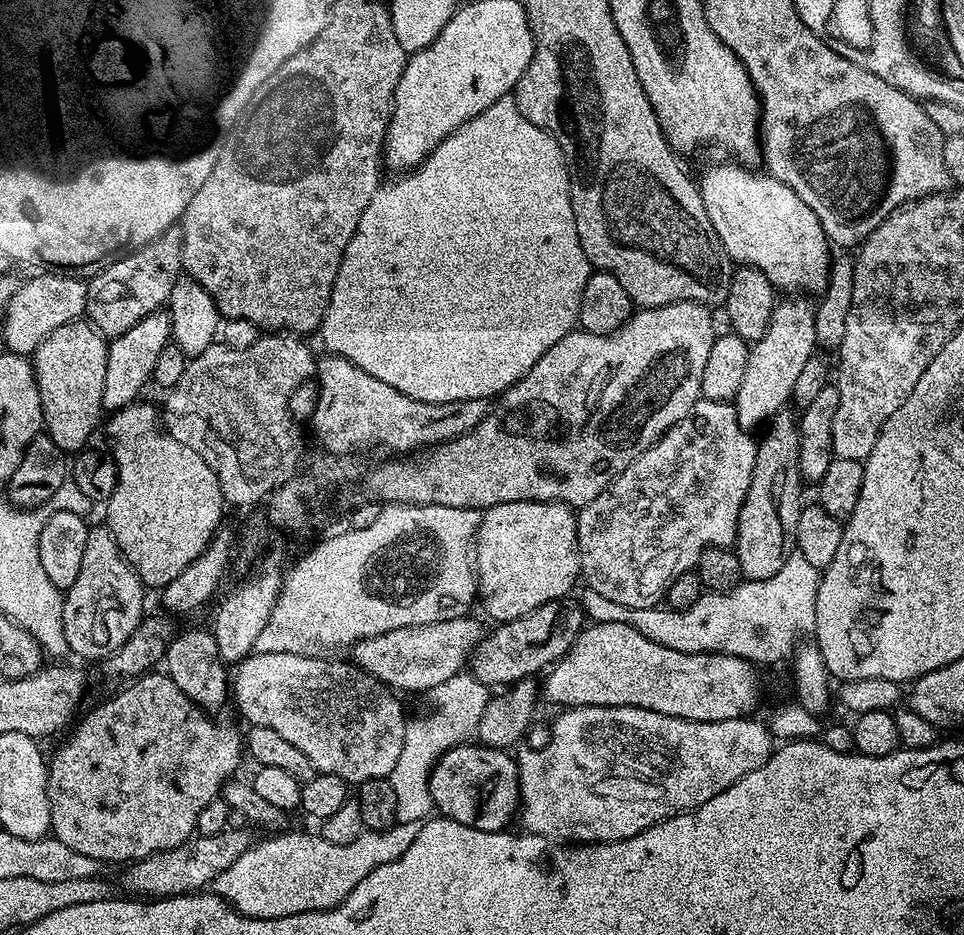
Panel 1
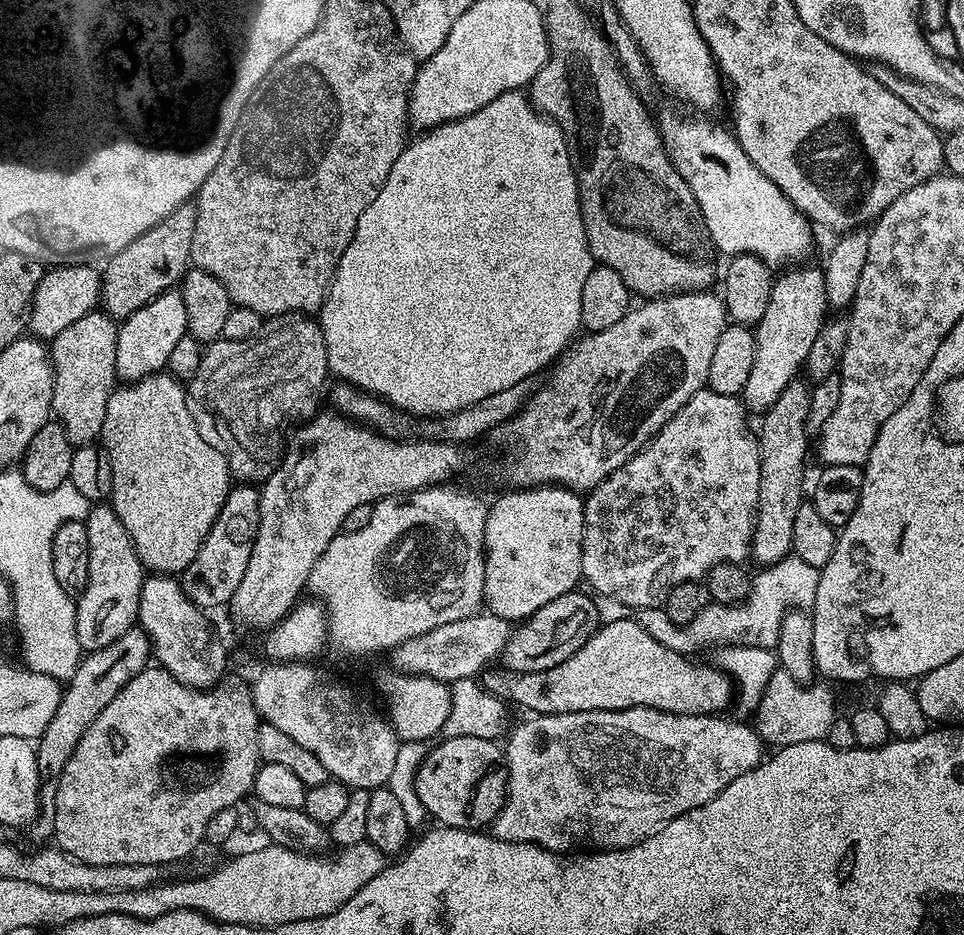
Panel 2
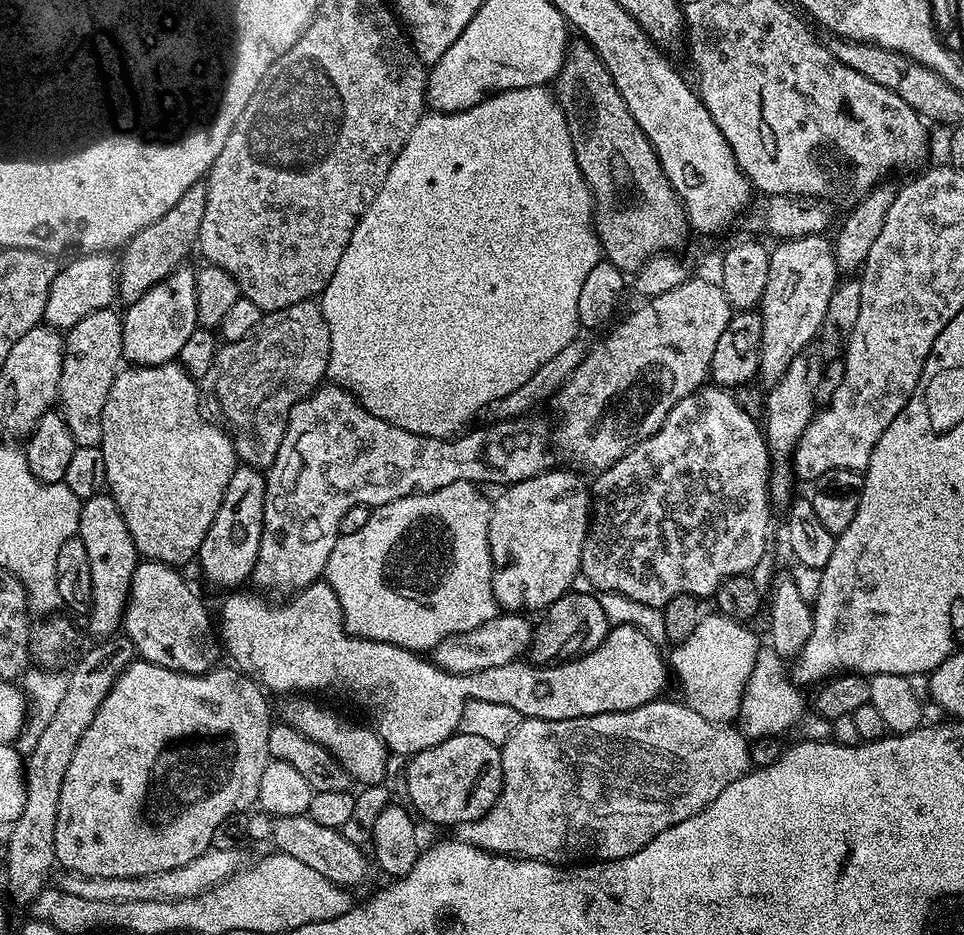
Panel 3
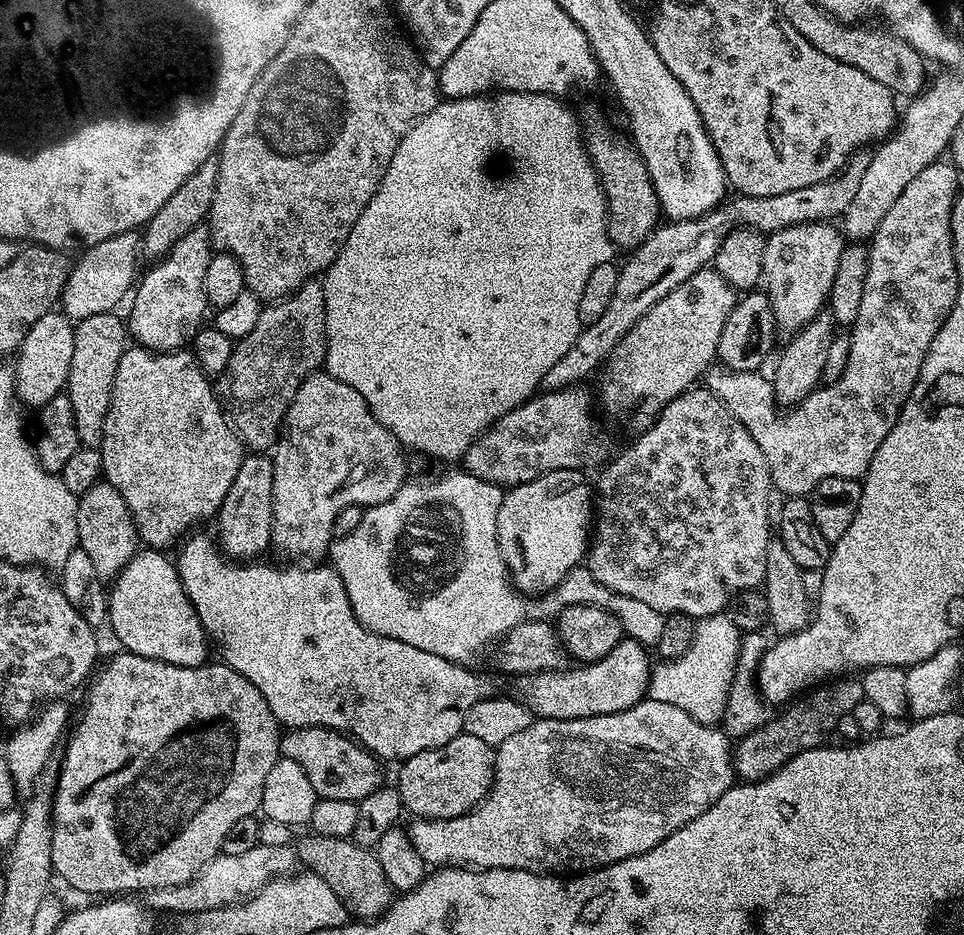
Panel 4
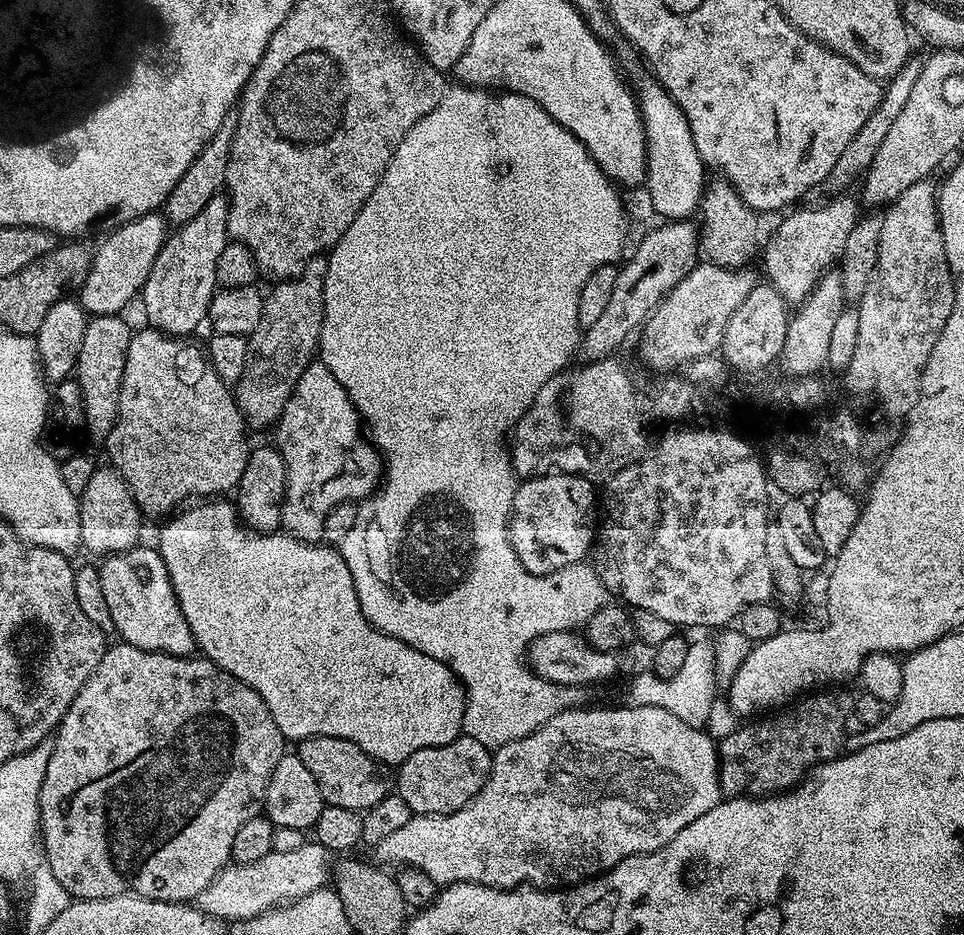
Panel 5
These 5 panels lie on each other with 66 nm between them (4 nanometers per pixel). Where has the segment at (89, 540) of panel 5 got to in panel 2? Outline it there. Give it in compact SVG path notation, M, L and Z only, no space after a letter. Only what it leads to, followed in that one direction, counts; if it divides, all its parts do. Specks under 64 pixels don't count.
M100 502L89 507L84 525L86 538L90 538L90 570L88 585L76 600L76 633L81 649L90 653L102 650L102 646L110 646L110 642L122 638L122 634L137 623L146 569L111 503Z

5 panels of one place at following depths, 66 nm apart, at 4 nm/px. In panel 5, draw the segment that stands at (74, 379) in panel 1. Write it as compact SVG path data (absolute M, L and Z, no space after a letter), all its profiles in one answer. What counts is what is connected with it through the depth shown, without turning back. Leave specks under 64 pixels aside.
M123 315L114 316L93 316L86 326L86 334L82 334L82 350L76 359L74 369L74 379L80 387L80 400L84 404L83 431L88 431L88 436L92 440L107 441L108 435L114 430L114 422L118 414L118 394L122 386L122 370L126 366L126 350L130 346L130 338L133 329L128 328Z

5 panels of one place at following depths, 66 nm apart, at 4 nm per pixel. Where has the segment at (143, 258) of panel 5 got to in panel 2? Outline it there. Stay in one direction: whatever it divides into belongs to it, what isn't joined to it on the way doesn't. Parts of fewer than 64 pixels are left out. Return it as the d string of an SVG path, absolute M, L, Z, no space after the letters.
M68 262L63 266L52 266L45 271L44 277L34 290L32 307L26 321L26 328L35 339L50 342L66 326L78 322L86 313L93 311L101 303L100 285L102 276L99 271L87 268L84 262Z

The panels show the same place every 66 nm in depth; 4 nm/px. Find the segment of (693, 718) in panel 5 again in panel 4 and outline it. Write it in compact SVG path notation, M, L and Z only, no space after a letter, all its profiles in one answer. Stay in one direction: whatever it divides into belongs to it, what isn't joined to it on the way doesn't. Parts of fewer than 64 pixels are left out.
M725 613L701 617L690 649L680 659L657 663L648 682L649 699L667 702L686 711L698 722L721 723L739 655L742 634Z

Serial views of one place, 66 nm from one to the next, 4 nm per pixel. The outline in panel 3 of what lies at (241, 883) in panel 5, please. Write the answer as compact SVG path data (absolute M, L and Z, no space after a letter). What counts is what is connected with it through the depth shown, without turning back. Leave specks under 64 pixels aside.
M211 847L208 851L198 854L186 866L174 870L164 870L162 874L150 874L142 878L90 878L80 876L77 872L65 871L64 877L58 881L60 891L74 894L74 898L90 898L93 902L158 902L159 900L181 900L194 898L222 881L228 880L235 872L245 867L246 859L240 850L218 850Z

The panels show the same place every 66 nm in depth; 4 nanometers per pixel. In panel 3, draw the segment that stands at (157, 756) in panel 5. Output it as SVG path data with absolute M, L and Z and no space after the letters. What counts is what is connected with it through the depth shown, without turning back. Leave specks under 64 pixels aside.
M136 658L116 679L110 694L106 694L98 706L94 722L86 726L86 734L82 734L82 742L78 742L78 750L74 750L74 759L66 769L66 778L62 778L62 798L58 798L58 826L54 826L56 864L62 866L61 869L90 878L142 878L150 874L162 874L164 870L186 866L186 862L208 851L218 826L222 826L226 818L247 813L256 804L262 773L270 759L270 730L274 717L268 709L269 697L265 689L253 677L245 676L239 668L227 667L216 666L211 671L198 674L182 673Z

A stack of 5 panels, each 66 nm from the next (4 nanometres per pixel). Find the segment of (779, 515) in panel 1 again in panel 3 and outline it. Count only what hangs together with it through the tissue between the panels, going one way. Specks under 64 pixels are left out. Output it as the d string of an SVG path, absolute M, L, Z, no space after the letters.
M805 350L786 366L786 374L778 378L776 384L767 389L762 400L762 431L765 440L768 441L768 454L770 457L770 471L768 474L768 494L773 505L787 505L793 499L792 480L792 456L796 453L798 442L802 434L808 429L812 417L818 411L818 382L822 382L825 361L819 351Z

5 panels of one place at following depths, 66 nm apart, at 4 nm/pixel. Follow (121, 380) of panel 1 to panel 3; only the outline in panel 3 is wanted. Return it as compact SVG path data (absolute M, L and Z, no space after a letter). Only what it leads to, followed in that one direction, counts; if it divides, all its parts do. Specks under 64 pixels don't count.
M188 266L175 268L166 278L146 290L142 298L123 309L122 350L132 366L170 364L179 357L182 342L194 334L196 323L196 274Z

